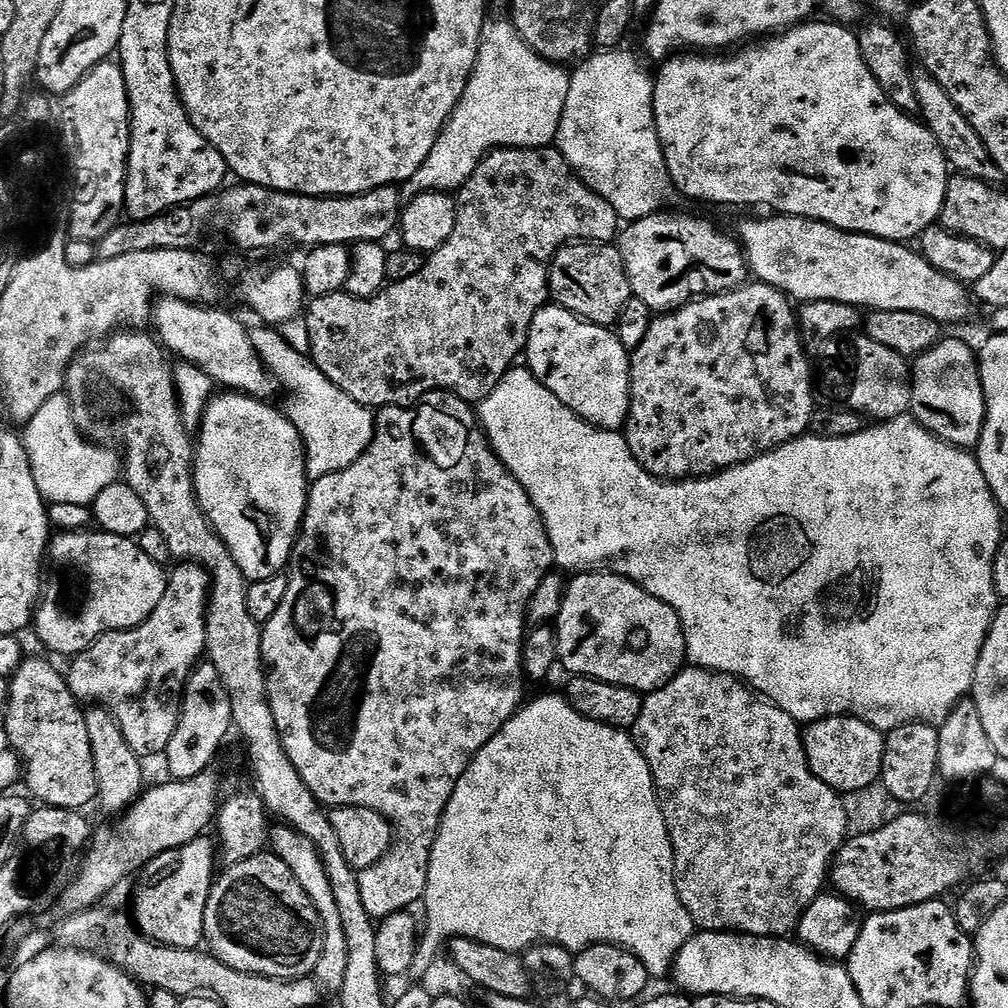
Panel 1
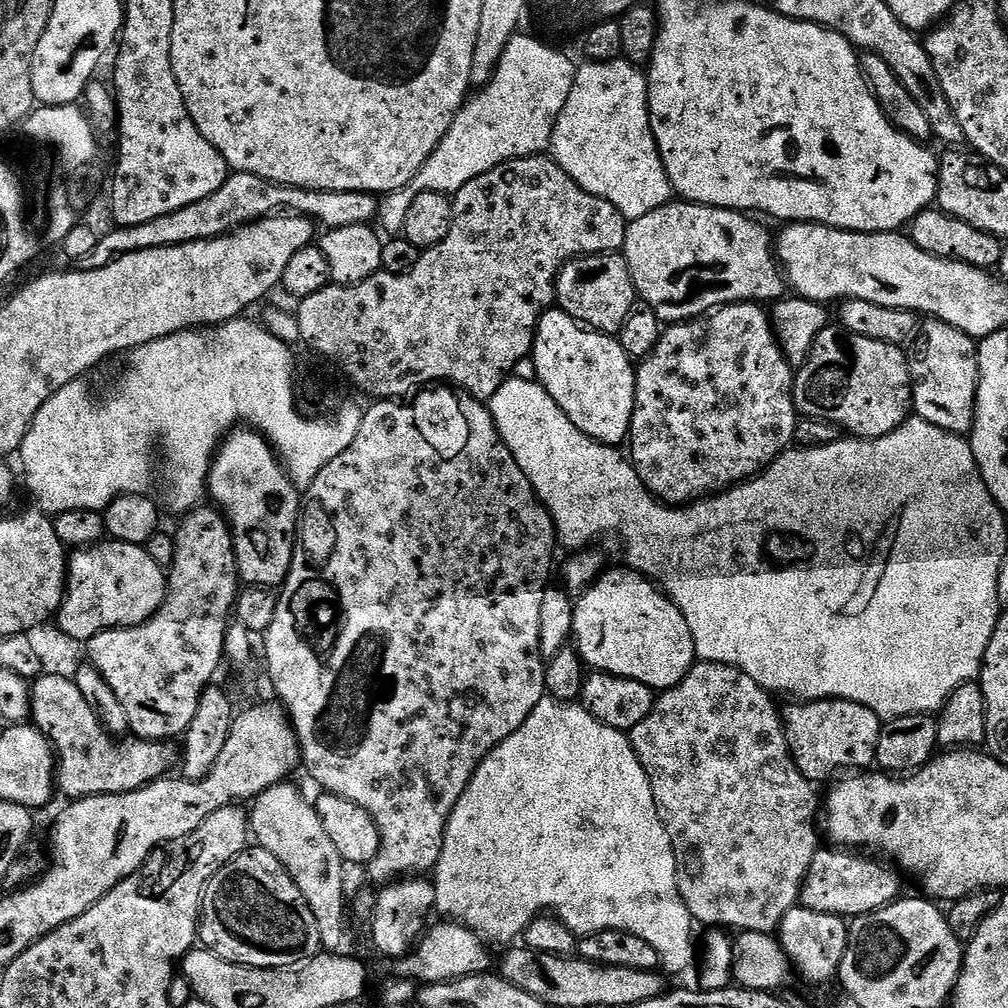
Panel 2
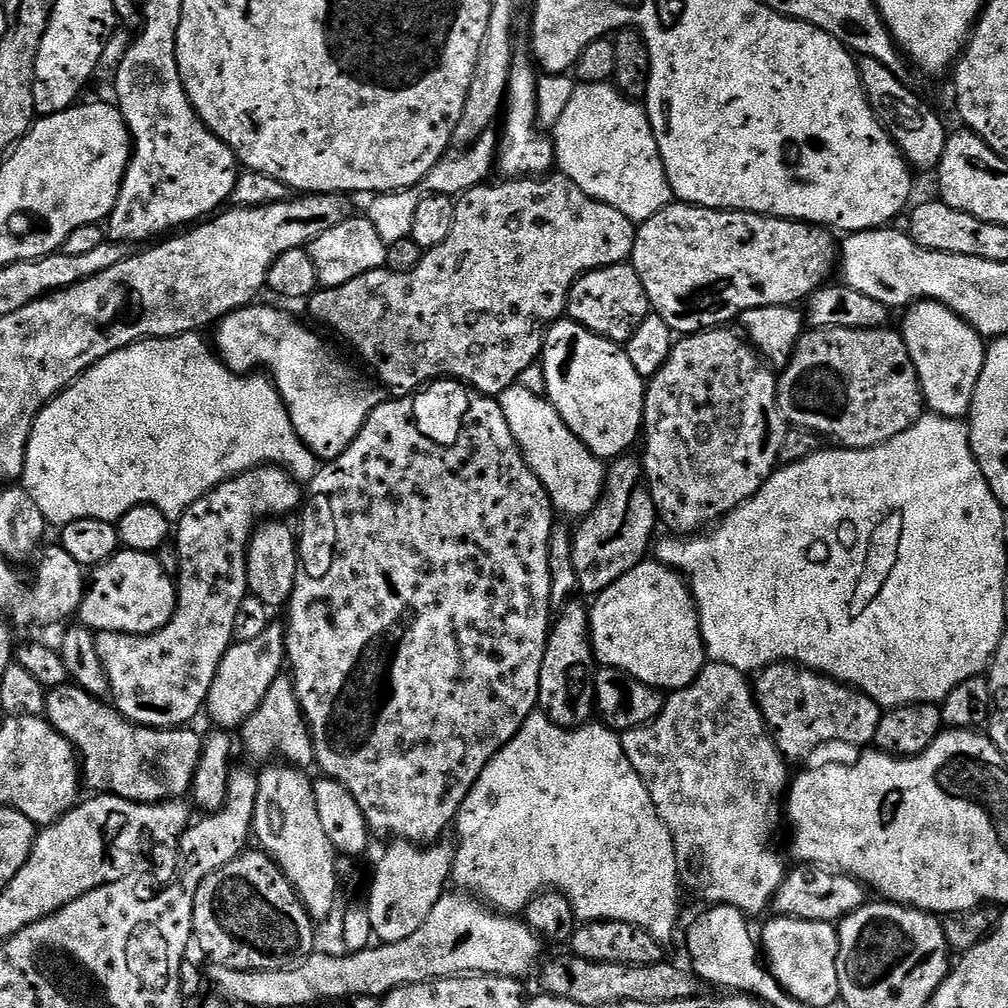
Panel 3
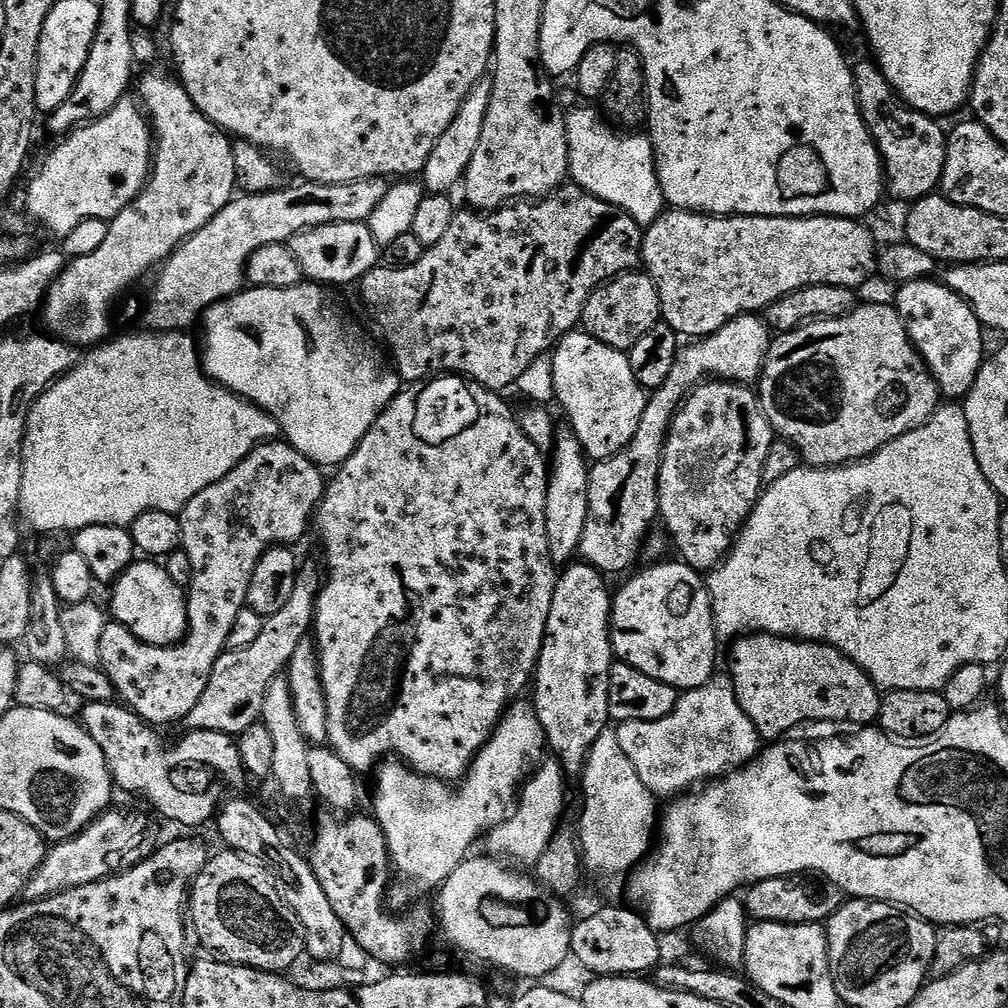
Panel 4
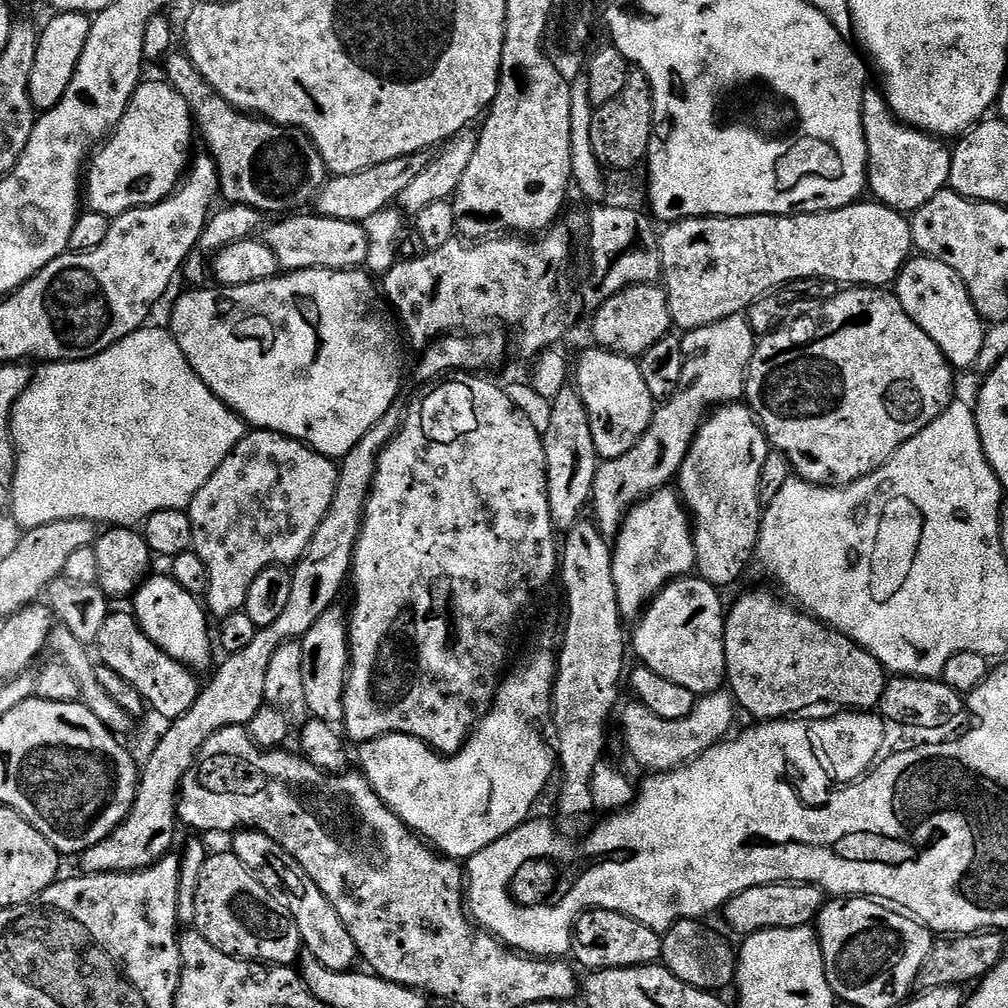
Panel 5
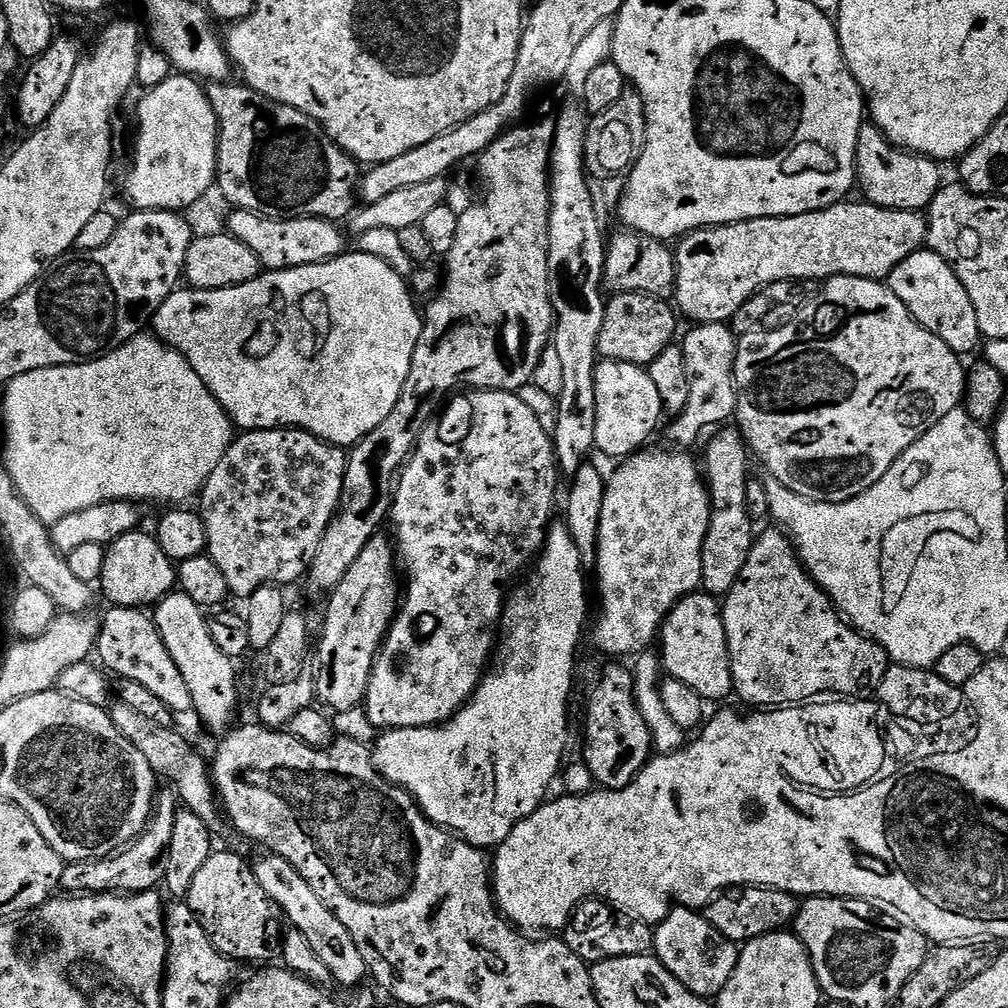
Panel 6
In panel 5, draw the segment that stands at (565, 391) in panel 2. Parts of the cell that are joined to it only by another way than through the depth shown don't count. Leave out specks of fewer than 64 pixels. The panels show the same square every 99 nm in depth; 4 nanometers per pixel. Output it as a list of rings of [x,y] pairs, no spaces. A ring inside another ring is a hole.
[[[592,346],[574,364],[574,387],[588,411],[597,457],[601,461],[622,458],[622,454],[642,438],[654,411],[654,401],[650,390],[646,390],[646,382],[642,382],[639,363],[627,356],[619,356],[617,352],[606,352],[599,346]]]

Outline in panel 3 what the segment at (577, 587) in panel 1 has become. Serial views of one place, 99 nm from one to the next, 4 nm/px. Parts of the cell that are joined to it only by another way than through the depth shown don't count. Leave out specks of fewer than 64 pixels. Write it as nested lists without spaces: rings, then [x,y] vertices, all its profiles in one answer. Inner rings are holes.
[[[646,558],[591,603],[592,655],[603,667],[617,668],[661,690],[685,688],[699,678],[706,663],[700,615],[692,589],[677,569]]]

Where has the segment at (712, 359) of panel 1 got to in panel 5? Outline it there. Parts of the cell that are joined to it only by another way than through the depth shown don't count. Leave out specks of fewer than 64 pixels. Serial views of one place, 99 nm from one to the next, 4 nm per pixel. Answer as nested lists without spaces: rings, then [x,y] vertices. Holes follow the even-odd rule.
[[[747,403],[722,404],[708,413],[690,446],[678,473],[678,495],[690,513],[692,542],[696,555],[695,575],[710,582],[718,590],[725,590],[754,560],[756,543],[760,537],[762,505],[759,500],[759,479],[766,458],[770,454],[768,437]]]

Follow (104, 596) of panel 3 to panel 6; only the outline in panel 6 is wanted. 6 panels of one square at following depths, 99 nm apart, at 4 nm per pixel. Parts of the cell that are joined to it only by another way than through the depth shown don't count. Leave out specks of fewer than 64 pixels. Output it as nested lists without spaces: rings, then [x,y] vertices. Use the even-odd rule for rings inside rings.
[[[173,590],[155,605],[154,619],[162,642],[166,642],[166,650],[170,650],[170,658],[174,658],[174,666],[178,666],[182,678],[186,678],[194,716],[210,731],[227,733],[236,716],[236,668],[232,665],[235,664],[233,657],[222,654],[222,650],[214,646],[205,609],[197,606],[194,598],[185,592]]]

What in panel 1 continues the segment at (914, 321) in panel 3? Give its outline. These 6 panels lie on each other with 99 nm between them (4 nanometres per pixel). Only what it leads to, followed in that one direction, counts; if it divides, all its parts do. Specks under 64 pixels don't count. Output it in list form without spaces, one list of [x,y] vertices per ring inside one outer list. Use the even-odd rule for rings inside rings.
[[[941,338],[933,348],[915,357],[911,365],[911,419],[955,448],[972,450],[979,445],[986,418],[984,387],[977,353],[964,340]]]

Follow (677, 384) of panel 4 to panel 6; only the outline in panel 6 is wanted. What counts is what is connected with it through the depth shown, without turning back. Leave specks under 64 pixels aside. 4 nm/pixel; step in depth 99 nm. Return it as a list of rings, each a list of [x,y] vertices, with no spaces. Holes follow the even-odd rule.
[[[697,323],[682,336],[682,347],[686,358],[686,386],[688,397],[686,406],[675,413],[668,436],[673,445],[681,449],[691,449],[691,444],[707,428],[724,426],[736,415],[736,383],[734,382],[734,362],[736,361],[737,335],[727,323]],[[716,424],[716,425],[715,425]],[[676,443],[676,444],[675,444]]]

